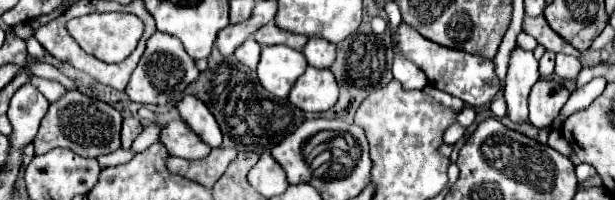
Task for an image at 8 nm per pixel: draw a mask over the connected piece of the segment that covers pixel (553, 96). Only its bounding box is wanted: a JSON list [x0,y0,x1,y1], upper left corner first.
[530,78,570,128]

